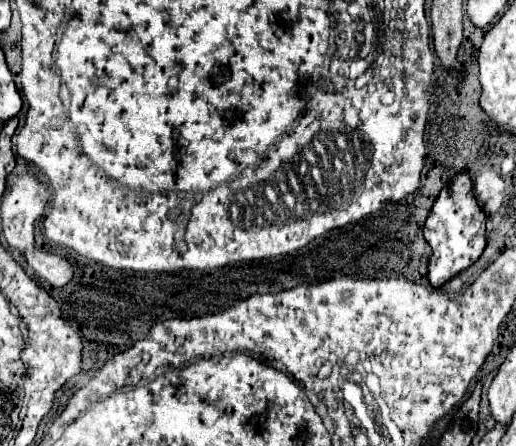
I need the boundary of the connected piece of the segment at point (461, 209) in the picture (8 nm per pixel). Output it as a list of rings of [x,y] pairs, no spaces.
[[[468,170],[456,174],[454,182],[442,188],[440,196],[436,198],[424,226],[424,238],[432,246],[432,258],[428,264],[428,280],[432,286],[442,286],[454,274],[462,272],[464,268],[472,266],[486,248],[486,212],[478,204],[472,178]]]

